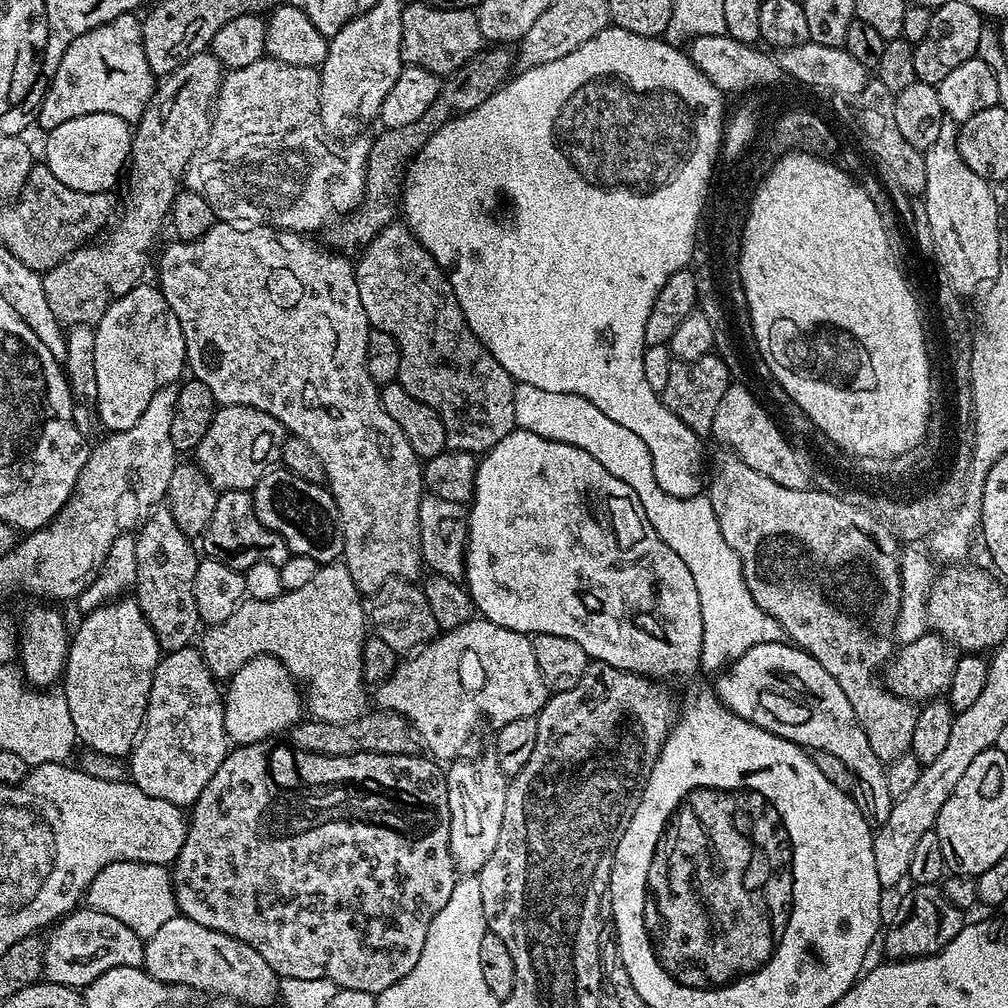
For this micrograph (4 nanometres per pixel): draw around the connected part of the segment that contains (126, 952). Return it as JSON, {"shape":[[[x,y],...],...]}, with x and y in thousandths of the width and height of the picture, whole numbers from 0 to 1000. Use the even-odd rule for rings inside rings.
{"shape":[[[79,899],[63,910],[51,925],[52,930],[47,930],[44,938],[44,948],[50,948],[50,942],[79,942],[79,946],[83,946],[87,954],[95,954],[95,964],[99,968],[105,966],[105,962],[113,962],[117,958],[138,960],[142,957],[144,934],[137,927],[133,927],[129,919],[117,915],[117,911],[109,911],[109,907],[101,907],[92,901]]]}

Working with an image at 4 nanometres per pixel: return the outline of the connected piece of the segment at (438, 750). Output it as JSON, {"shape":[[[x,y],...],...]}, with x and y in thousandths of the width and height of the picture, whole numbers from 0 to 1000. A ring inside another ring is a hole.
{"shape":[[[469,613],[458,621],[438,626],[432,635],[402,655],[405,655],[402,659],[401,656],[394,658],[388,673],[372,684],[372,701],[401,711],[412,729],[414,726],[421,733],[426,742],[424,745],[437,756],[440,756],[443,750],[453,749],[451,746],[467,732],[472,717],[479,710],[489,718],[489,723],[495,724],[514,712],[532,710],[546,689],[544,678],[534,665],[527,634],[521,628],[502,625],[489,615]]]}

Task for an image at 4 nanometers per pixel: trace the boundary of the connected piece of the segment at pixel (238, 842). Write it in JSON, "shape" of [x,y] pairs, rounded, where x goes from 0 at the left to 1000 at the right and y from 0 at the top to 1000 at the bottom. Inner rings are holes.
{"shape":[[[261,736],[231,741],[223,750],[220,760],[216,760],[216,764],[212,764],[212,772],[208,772],[208,776],[204,776],[204,784],[200,784],[200,788],[196,788],[194,797],[189,799],[188,809],[186,811],[187,826],[181,835],[181,843],[177,847],[177,851],[169,861],[171,882],[178,908],[196,915],[196,919],[216,923],[220,927],[239,933],[241,937],[247,937],[249,940],[256,942],[256,946],[260,946],[260,950],[264,950],[264,954],[273,962],[275,969],[323,970],[331,973],[337,980],[350,980],[375,986],[379,982],[391,978],[391,974],[403,970],[403,966],[407,966],[407,962],[411,962],[411,957],[415,955],[415,946],[419,946],[419,938],[423,938],[427,915],[431,911],[431,907],[435,907],[435,903],[438,903],[438,899],[442,899],[454,872],[454,866],[448,860],[448,848],[446,847],[446,800],[444,799],[444,771],[441,763],[432,753],[426,752],[424,749],[421,751],[409,750],[410,748],[396,750],[395,748],[348,746],[342,750],[324,750],[318,746],[297,745],[286,736],[274,738],[271,742],[268,739],[270,738]],[[282,821],[296,821],[296,823],[288,823],[286,829],[282,829]],[[319,825],[321,827],[325,825],[329,829],[329,835],[333,831],[333,839],[329,837],[325,841],[329,845],[325,847],[325,855],[321,855],[321,859],[315,857],[315,853],[308,855],[308,851],[312,851],[312,847],[315,851],[315,843],[317,843],[317,851],[319,851],[319,831],[315,833],[315,827],[319,829]],[[266,829],[274,829],[274,833],[276,833],[274,839],[266,841],[266,835],[262,835],[262,833],[270,835],[270,831],[266,831]],[[262,843],[270,843],[272,851],[268,851]],[[290,855],[304,855],[310,861],[313,859],[313,865],[306,865],[304,873],[296,873],[296,869],[292,871],[292,865],[284,865],[286,859],[296,859]]]}

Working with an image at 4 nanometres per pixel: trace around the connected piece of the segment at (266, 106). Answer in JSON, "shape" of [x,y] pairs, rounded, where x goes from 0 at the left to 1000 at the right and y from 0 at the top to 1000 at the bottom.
{"shape":[[[263,58],[257,60],[256,62],[252,62],[248,65],[240,65],[239,67],[229,68],[219,78],[218,80],[218,91],[214,94],[214,98],[212,100],[212,114],[209,116],[208,122],[206,124],[206,134],[203,135],[201,143],[198,144],[197,147],[194,148],[193,153],[188,157],[187,161],[187,166],[183,168],[183,174],[181,176],[181,183],[184,188],[188,190],[195,190],[196,192],[200,192],[200,196],[204,196],[204,200],[208,200],[208,204],[213,208],[215,215],[219,219],[222,220],[237,220],[242,224],[265,224],[267,226],[273,226],[275,228],[285,228],[288,230],[296,230],[299,232],[310,232],[306,230],[310,230],[314,226],[314,228],[320,227],[322,223],[326,221],[334,212],[344,212],[349,209],[350,206],[353,205],[354,202],[357,201],[358,194],[361,191],[361,164],[365,158],[365,149],[367,146],[366,136],[357,135],[353,139],[353,144],[349,147],[349,152],[346,153],[345,156],[340,159],[339,156],[336,155],[335,152],[329,148],[329,143],[327,140],[327,132],[321,127],[321,122],[319,121],[319,117],[317,116],[317,73],[316,70],[313,66],[306,66],[304,64],[288,64],[284,62],[272,60],[269,58]]]}

